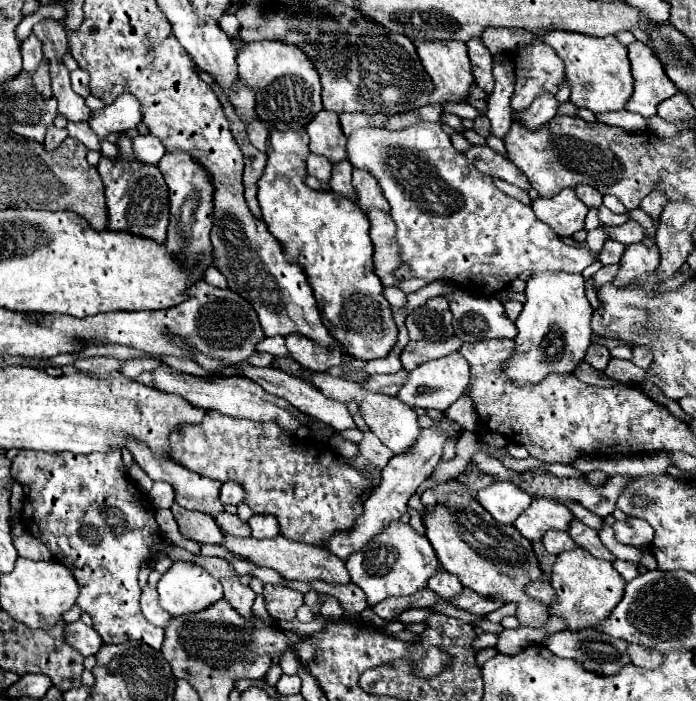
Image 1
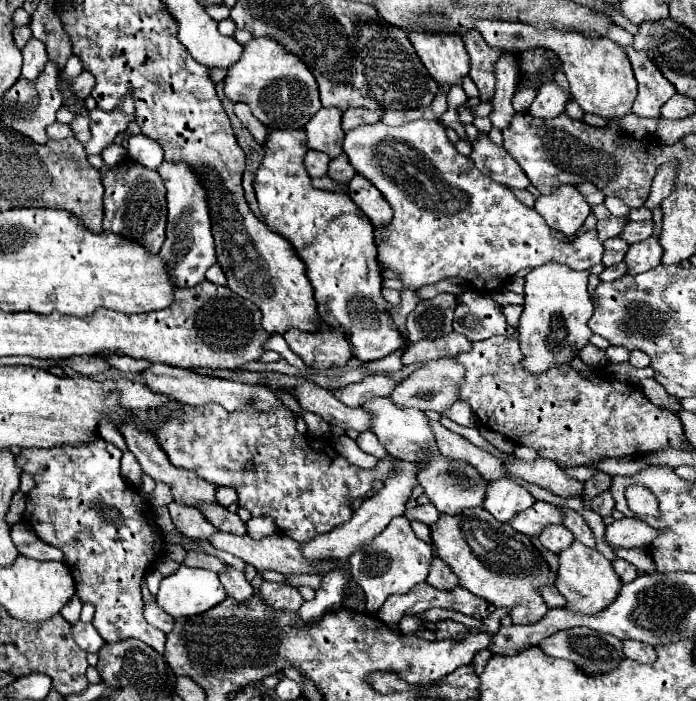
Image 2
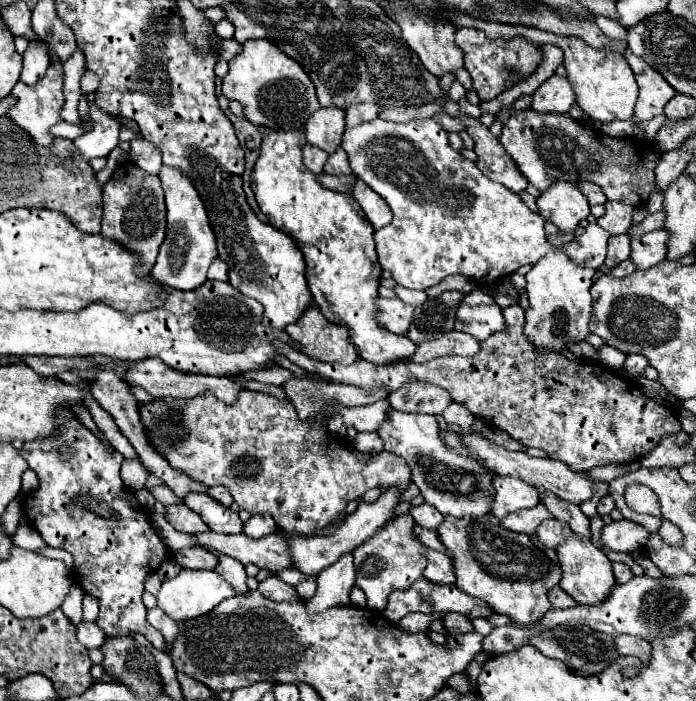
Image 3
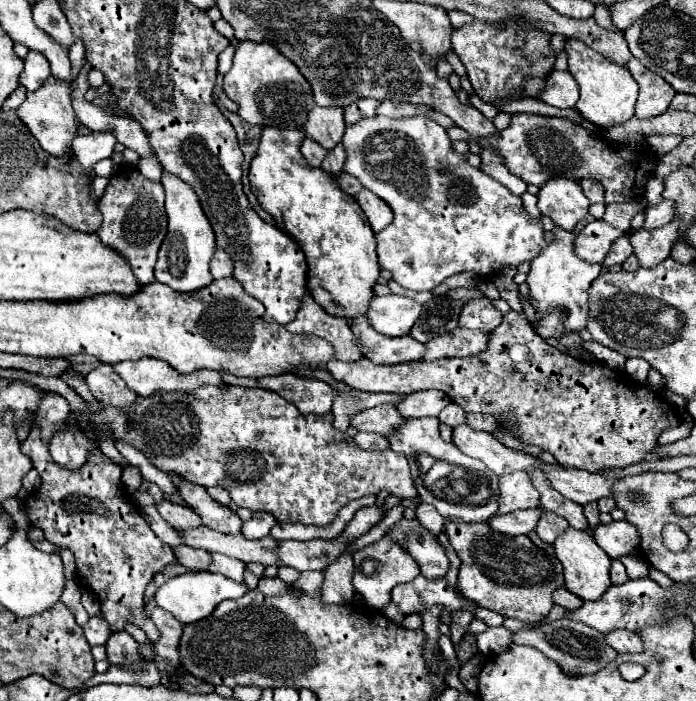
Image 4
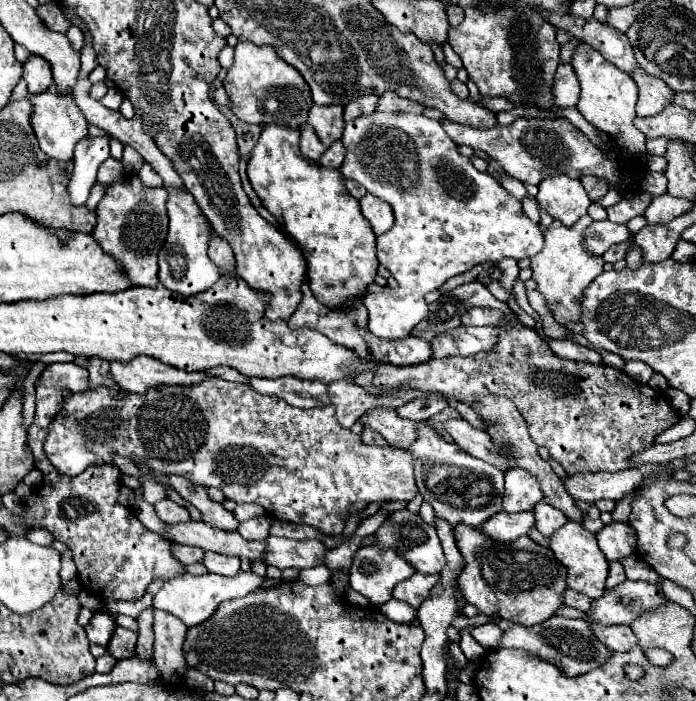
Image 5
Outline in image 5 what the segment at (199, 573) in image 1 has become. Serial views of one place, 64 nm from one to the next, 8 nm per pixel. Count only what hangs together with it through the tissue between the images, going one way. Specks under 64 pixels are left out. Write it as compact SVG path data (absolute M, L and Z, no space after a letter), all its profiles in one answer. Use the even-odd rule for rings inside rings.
M240 570L236 576L220 576L220 574L192 576L192 574L184 574L184 576L178 576L178 578L172 578L172 580L164 582L164 586L154 596L154 608L160 608L164 612L174 614L188 628L192 628L194 624L200 624L200 622L208 620L216 612L220 602L230 600L230 598L242 598L248 592L254 592L254 590L262 588L264 580L266 578L254 574L252 570L248 570L248 572Z

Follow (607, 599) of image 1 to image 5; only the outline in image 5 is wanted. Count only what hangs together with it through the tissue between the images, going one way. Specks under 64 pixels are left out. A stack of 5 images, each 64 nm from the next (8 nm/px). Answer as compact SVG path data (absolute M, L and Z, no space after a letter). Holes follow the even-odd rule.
M568 520L558 532L550 536L550 548L554 556L568 568L568 588L584 592L590 598L600 598L604 592L604 582L608 576L608 560L596 544L596 536L588 532L580 522Z

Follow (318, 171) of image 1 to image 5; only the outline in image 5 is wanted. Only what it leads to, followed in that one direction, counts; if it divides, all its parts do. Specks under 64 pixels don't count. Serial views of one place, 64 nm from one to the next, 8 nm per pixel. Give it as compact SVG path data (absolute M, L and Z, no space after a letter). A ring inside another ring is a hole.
M304 124L300 128L300 152L308 158L308 160L318 160L320 154L324 152L324 144L320 144L316 132L310 128L310 124Z

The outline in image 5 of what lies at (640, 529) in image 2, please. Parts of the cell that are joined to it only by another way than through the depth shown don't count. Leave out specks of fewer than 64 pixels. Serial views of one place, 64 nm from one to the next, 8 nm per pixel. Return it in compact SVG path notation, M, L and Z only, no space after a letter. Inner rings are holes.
M612 522L604 526L596 534L596 540L608 560L622 560L624 556L630 556L636 550L636 534L632 526L624 522Z

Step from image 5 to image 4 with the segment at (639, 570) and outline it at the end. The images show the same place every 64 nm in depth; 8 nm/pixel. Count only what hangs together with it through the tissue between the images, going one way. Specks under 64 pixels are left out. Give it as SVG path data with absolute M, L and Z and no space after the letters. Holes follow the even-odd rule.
M624 556L620 560L626 566L628 578L646 578L646 576L650 576L648 574L648 562L642 560L640 556Z

